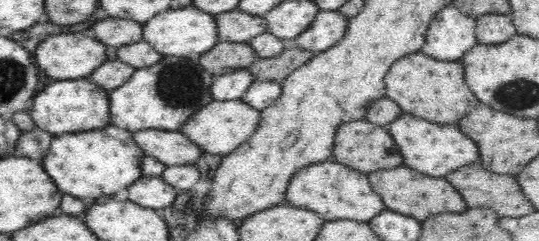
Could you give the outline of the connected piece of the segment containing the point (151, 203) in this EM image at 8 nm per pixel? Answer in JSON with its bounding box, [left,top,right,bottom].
[127,176,178,210]

